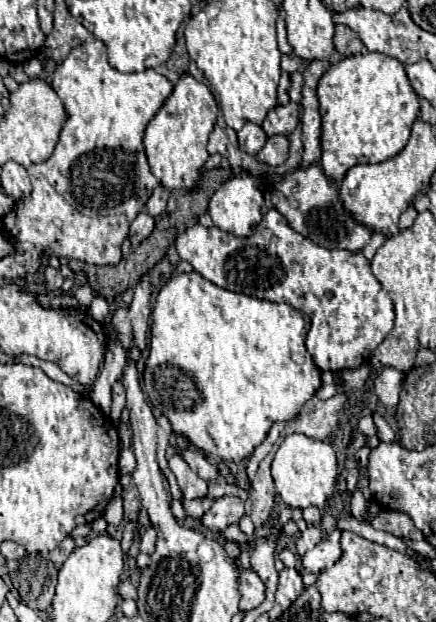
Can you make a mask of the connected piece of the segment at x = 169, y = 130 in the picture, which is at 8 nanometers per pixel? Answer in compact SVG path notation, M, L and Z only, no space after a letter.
M184 73L174 85L172 95L148 123L144 133L144 149L152 175L170 191L186 191L196 185L200 167L208 159L206 141L216 123L216 101L212 91L196 81L190 73Z

